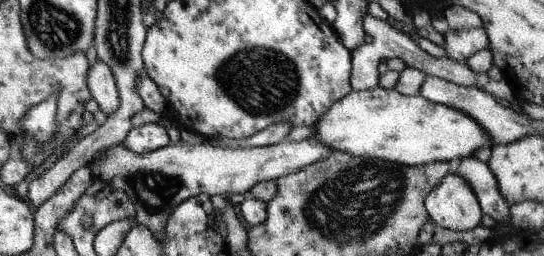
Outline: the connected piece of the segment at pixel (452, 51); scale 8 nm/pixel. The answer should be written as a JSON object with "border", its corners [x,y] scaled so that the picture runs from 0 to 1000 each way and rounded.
{"border":[[[825,109],[824,129],[813,137],[818,156],[822,219],[840,242],[855,242],[871,203],[897,188],[899,164],[893,121],[886,109],[835,121]]]}

